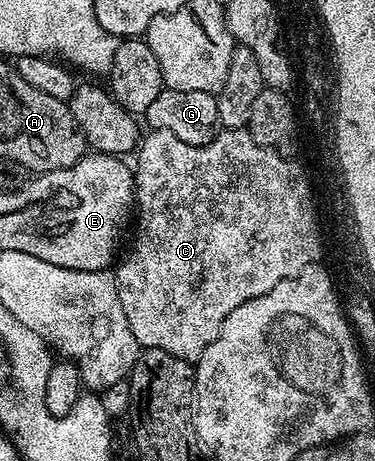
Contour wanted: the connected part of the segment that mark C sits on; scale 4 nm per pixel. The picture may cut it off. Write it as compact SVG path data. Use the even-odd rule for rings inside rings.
M221 128L217 132L216 138L205 145L182 143L182 139L178 139L178 135L172 134L171 131L148 129L135 150L135 157L136 199L134 209L138 214L134 221L136 249L130 250L128 258L124 262L121 260L115 266L114 276L118 303L122 303L126 323L130 323L130 331L134 331L134 339L141 347L170 351L170 355L180 357L183 361L195 362L202 355L202 351L206 351L206 347L210 343L214 343L214 339L218 339L218 331L222 331L222 323L226 323L226 315L230 315L230 311L234 311L234 307L242 307L242 303L246 303L250 299L258 299L258 295L266 295L266 291L278 287L278 283L296 277L303 269L315 266L319 262L321 246L320 240L316 236L316 230L321 222L312 217L307 191L312 181L306 174L300 176L299 169L293 168L293 165L284 164L279 157L273 156L273 153L256 148L256 145L249 141L248 136L244 136L244 133L237 129Z

